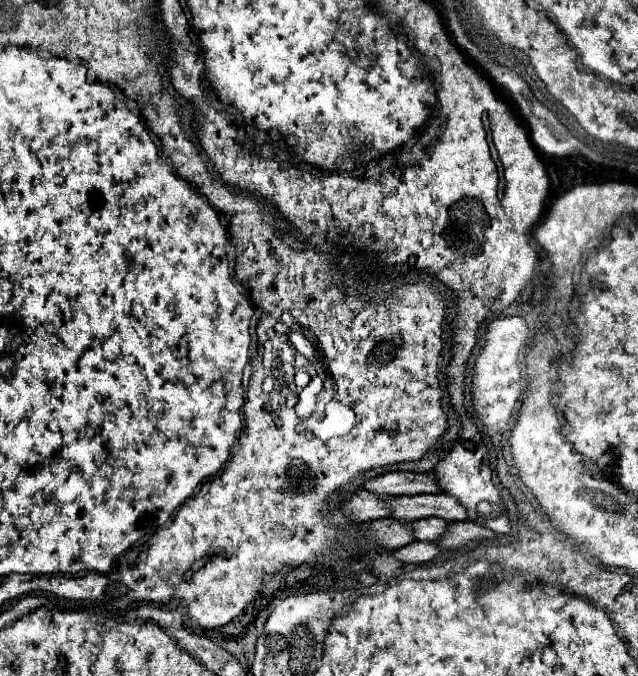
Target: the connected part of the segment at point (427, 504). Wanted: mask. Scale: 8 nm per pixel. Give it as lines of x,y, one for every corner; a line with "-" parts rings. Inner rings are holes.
417,494
417,496
389,496
389,508
393,508
395,520
421,520
421,518
443,518
447,522
467,520
467,512
455,498
445,494

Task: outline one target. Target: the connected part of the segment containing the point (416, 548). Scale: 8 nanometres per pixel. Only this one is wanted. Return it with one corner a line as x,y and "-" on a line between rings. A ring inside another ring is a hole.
413,542
407,544
405,548
397,548
393,552
393,558
405,562
405,564
423,564
423,562
431,562
433,558
439,556
439,548
433,542

